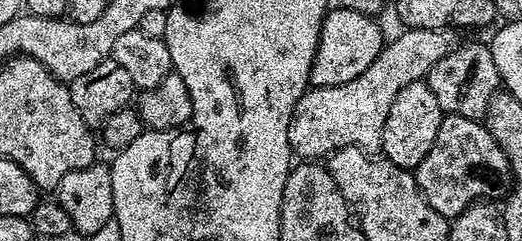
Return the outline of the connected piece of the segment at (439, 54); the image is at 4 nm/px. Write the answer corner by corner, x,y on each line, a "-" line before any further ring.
407,28
400,36
395,36
384,43
381,54
365,70
365,74
357,74
353,82
345,82
341,86
321,86
320,88
308,87
307,93
297,102
293,110
293,118
289,122
289,142
292,153
307,162
315,162
320,158
327,158
332,153
341,151
343,147
357,147
361,151
375,154
382,149
385,118
389,118
389,106
393,106
393,98
398,92
409,86
409,82
423,80
437,62
449,54
457,43
456,33
450,28

